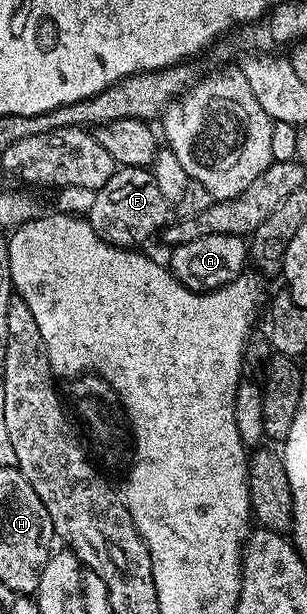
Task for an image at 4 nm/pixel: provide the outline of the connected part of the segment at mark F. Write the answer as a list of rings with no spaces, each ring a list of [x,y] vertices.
[[[118,167],[114,175],[105,185],[93,192],[88,218],[92,229],[103,239],[105,243],[111,243],[114,247],[127,249],[137,248],[138,243],[150,239],[159,234],[171,218],[172,204],[166,200],[164,193],[160,193],[160,185],[156,185],[153,170],[144,167]]]

